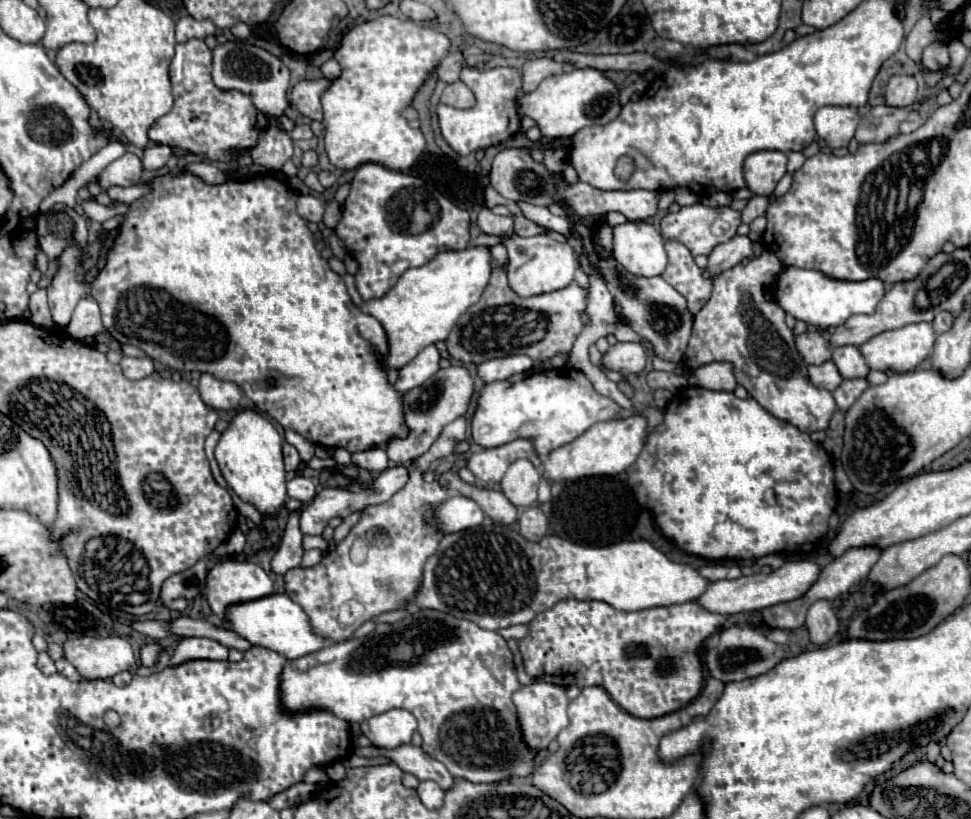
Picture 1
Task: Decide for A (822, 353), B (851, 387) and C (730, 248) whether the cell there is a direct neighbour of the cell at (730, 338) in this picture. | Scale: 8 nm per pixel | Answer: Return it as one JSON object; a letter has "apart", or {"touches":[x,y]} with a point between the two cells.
{"A":{"touches":[800,352]},"B":{"touches":[834,400]},"C":{"touches":[729,268]}}

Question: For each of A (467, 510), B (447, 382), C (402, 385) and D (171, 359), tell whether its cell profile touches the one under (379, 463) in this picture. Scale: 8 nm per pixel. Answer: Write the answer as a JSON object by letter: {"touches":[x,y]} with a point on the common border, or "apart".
{"A":"apart","B":{"touches":[387,455]},"C":"apart","D":{"touches":[367,447]}}

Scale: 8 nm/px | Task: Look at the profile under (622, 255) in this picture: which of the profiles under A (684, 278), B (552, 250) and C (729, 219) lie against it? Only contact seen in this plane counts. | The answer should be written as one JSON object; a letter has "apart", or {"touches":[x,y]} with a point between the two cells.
{"A":{"touches":[666,257]},"B":"apart","C":{"touches":[662,234]}}

